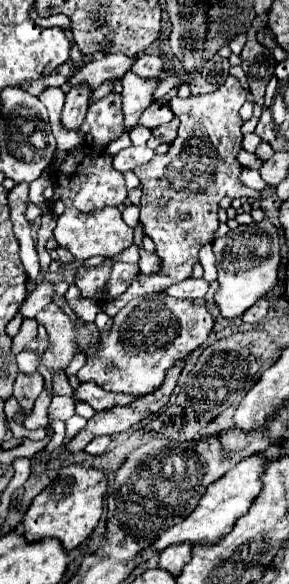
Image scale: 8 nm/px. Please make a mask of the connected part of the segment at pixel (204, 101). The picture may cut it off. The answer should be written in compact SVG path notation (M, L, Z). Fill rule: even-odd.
M227 76L225 84L211 94L189 96L185 100L175 96L169 100L169 108L181 120L177 138L171 142L167 154L153 156L151 162L133 170L143 188L139 222L147 228L145 232L149 232L149 238L157 246L155 252L163 262L163 272L153 276L139 274L121 296L101 306L109 316L115 316L133 298L165 292L171 284L183 282L191 276L193 266L199 262L199 250L215 240L219 226L217 208L221 198L261 198L261 192L243 186L239 180L243 172L243 166L237 160L237 154L243 150L243 120L239 116L243 102L245 90L235 76Z

